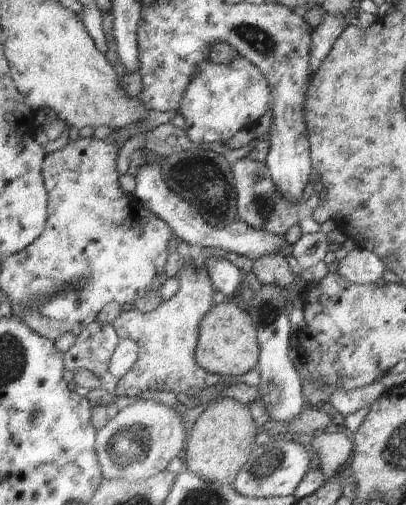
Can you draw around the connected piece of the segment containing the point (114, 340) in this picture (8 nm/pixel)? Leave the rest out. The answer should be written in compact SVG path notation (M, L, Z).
M95 320L77 336L73 346L65 353L64 364L66 370L72 371L74 374L81 370L90 371L99 377L103 377L104 381L109 379L110 361L120 342L119 334L112 324Z

